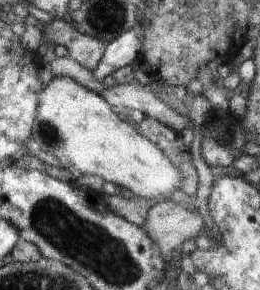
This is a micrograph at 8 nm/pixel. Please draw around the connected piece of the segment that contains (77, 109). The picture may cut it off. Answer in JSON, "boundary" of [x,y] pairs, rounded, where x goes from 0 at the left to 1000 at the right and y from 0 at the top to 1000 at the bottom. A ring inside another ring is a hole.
{"boundary":[[[208,266],[146,334],[146,403],[123,469],[131,510],[204,531],[227,548],[235,572],[296,603],[369,603],[408,628],[431,628],[454,648],[488,648],[527,686],[650,690],[658,666],[696,641],[696,593],[665,566],[635,524],[596,503],[573,476],[519,448],[496,421],[458,414],[458,400],[427,379],[419,352],[346,307],[262,266]]]}

